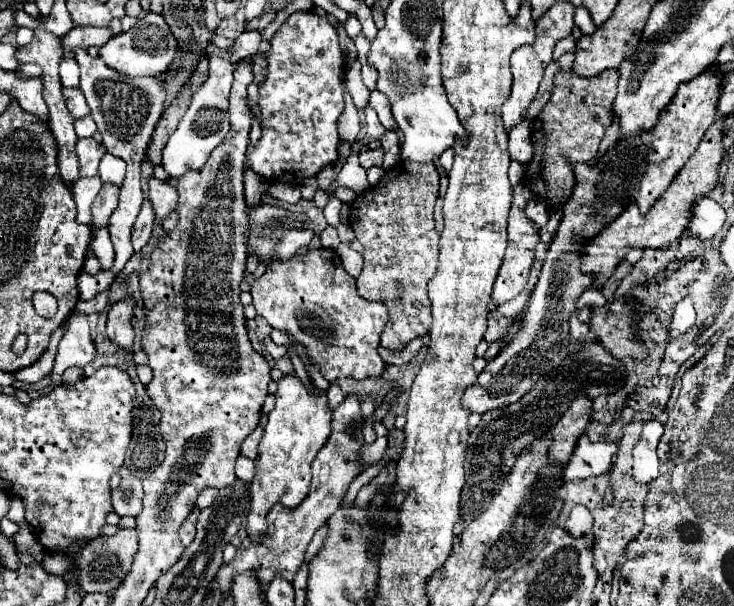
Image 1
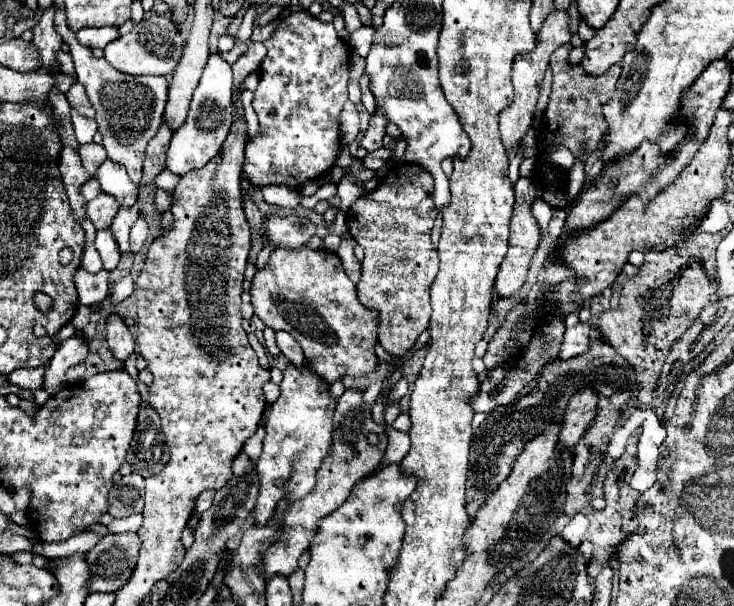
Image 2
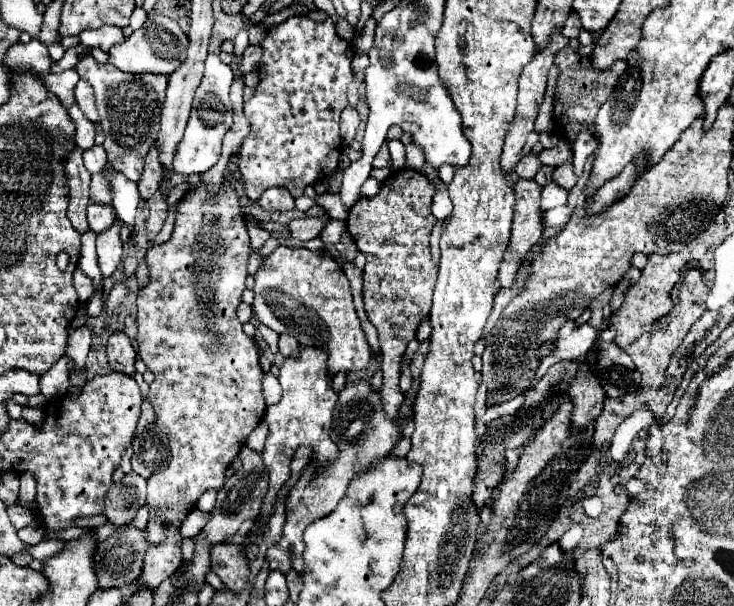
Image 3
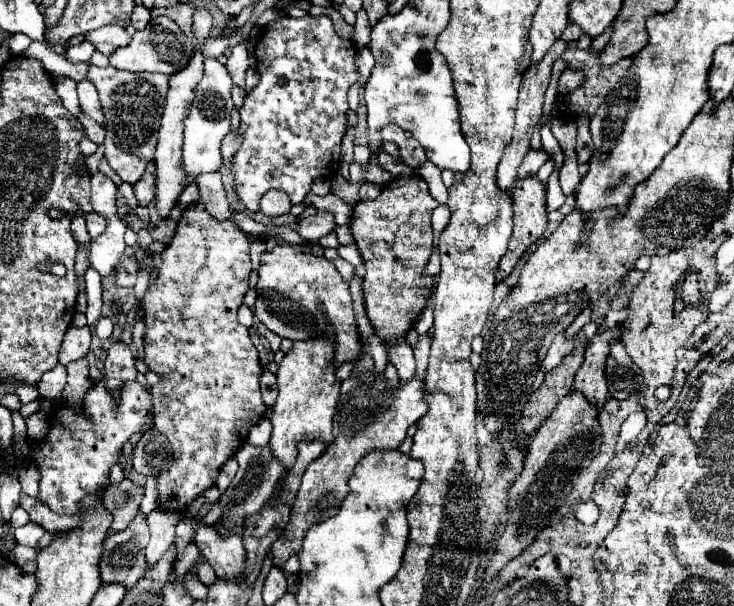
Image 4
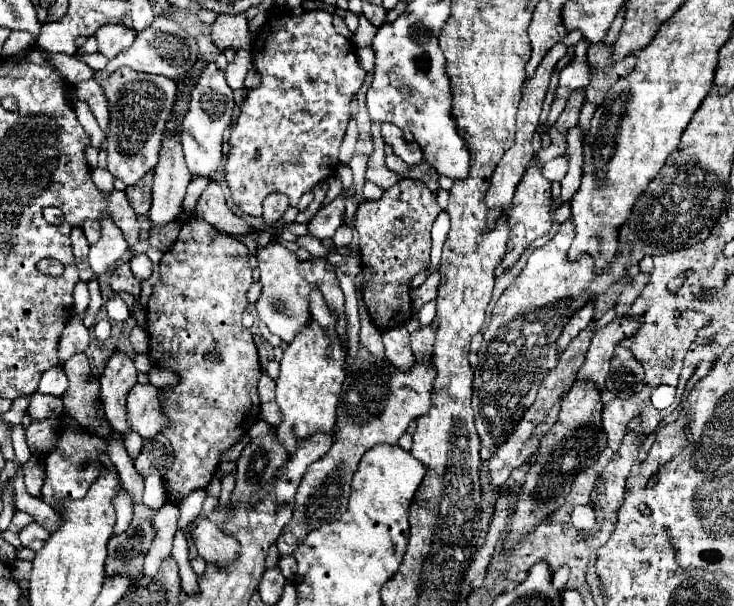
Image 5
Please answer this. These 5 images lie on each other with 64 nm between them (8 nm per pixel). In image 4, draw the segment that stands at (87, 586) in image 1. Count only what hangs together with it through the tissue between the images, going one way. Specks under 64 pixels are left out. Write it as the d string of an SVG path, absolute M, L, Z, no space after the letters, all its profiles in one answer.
M138 512L138 518L130 528L118 534L110 534L104 542L104 554L100 562L102 582L120 582L130 588L140 578L144 578L144 550L148 540L148 522L142 512Z

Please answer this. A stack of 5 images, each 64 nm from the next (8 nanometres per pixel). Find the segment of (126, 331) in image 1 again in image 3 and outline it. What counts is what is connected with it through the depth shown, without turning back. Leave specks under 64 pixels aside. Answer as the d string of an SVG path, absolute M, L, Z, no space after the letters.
M114 332L108 338L108 362L110 368L114 372L126 374L126 376L134 376L134 360L136 360L136 352L130 344L130 338L124 332Z

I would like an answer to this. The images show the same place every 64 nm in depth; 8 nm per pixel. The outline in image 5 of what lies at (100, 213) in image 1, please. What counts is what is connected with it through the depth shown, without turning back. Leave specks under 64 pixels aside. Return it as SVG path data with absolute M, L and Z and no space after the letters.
M86 220L82 230L84 230L84 236L86 236L88 244L94 246L98 242L98 238L100 238L100 222L98 220Z

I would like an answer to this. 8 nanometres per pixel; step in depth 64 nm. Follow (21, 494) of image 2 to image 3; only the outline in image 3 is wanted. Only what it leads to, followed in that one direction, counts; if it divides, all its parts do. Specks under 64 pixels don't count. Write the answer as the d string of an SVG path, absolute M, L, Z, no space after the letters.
M22 474L20 476L20 498L18 498L18 504L26 506L28 502L34 502L34 500L36 500L34 476L32 474Z

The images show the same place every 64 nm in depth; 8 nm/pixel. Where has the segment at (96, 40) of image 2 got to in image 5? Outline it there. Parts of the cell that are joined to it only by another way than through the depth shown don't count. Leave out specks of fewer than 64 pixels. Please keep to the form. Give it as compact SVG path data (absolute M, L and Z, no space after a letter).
M124 24L102 26L94 36L98 40L98 52L102 52L108 60L118 56L122 50L128 50L136 38L134 28L126 28Z

